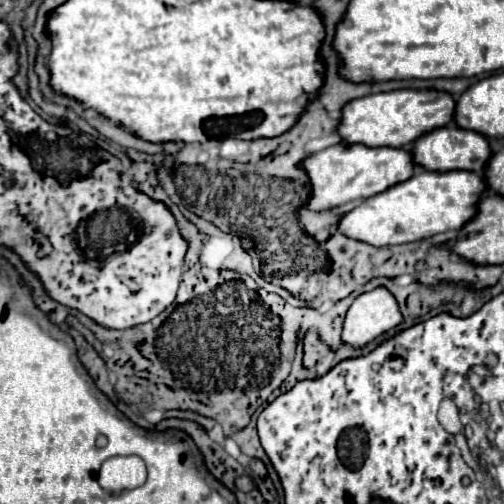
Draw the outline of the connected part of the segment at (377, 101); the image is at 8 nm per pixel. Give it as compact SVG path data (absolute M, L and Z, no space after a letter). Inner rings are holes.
M398 89L378 95L368 95L346 103L338 127L346 143L362 143L366 147L410 147L422 135L450 125L454 121L454 99L448 91L436 89Z

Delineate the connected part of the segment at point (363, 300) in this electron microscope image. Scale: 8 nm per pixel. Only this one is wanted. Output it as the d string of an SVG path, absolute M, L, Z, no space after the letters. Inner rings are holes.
M376 287L358 295L350 305L344 319L342 341L352 347L364 347L400 321L402 313L394 295L386 287Z

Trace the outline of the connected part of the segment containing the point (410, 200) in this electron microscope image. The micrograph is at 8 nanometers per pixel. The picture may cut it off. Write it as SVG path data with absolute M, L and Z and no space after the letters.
M418 167L412 179L366 199L360 207L346 213L340 221L340 231L374 247L426 240L444 231L460 231L470 223L474 211L478 211L478 199L482 199L484 193L486 183L482 183L482 175L474 171L438 173Z

